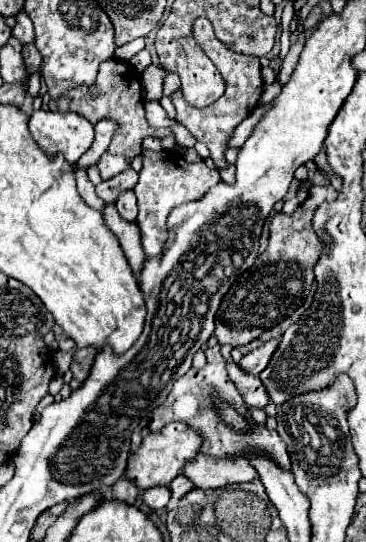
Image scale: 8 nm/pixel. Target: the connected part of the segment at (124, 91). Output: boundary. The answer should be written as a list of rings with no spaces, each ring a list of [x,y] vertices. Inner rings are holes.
[[[121,59],[103,61],[93,87],[67,89],[67,93],[63,93],[63,97],[49,101],[49,109],[51,111],[75,111],[75,113],[83,115],[92,125],[100,120],[103,121],[103,117],[109,117],[119,125],[115,131],[115,137],[111,139],[111,145],[107,147],[107,151],[101,155],[101,159],[97,163],[103,179],[111,179],[129,167],[131,159],[137,157],[141,151],[143,137],[156,136],[161,138],[173,135],[169,128],[154,129],[149,127],[149,123],[145,119],[145,109],[143,109],[143,85],[139,81],[139,73],[135,71],[135,67],[131,63],[121,61]]]

